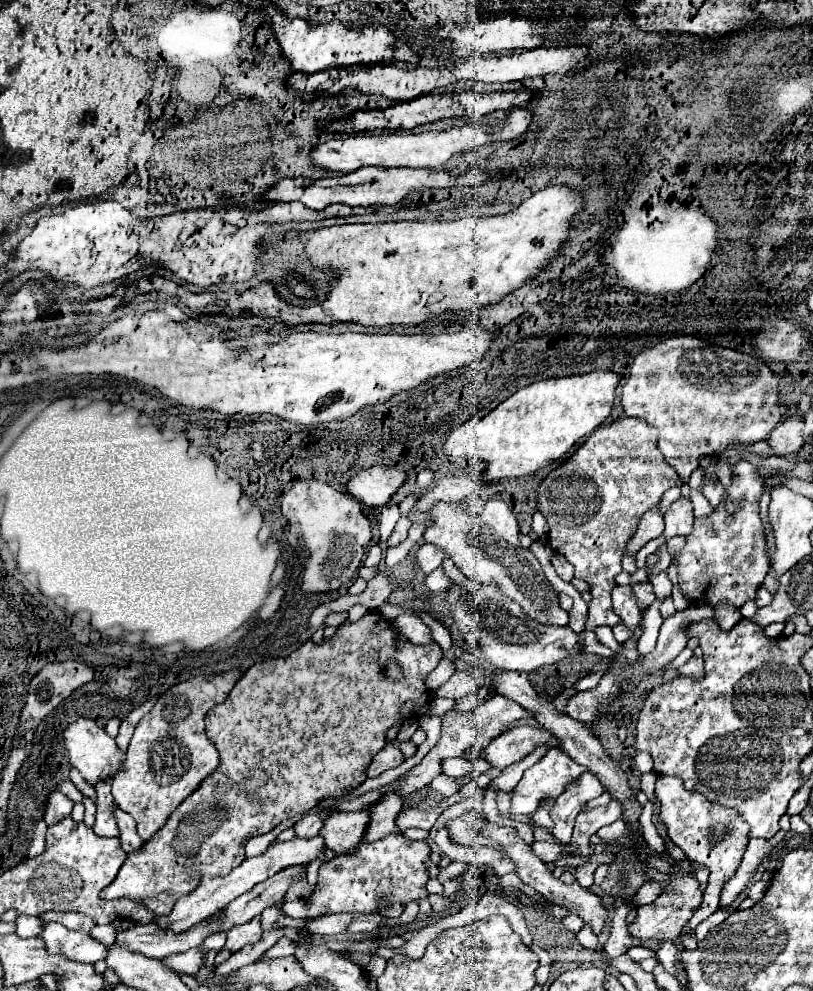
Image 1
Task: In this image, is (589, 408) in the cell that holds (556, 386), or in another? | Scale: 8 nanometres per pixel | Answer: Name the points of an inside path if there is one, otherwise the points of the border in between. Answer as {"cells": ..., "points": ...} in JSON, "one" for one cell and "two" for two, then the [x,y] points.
{"cells":"one","points":[[574,403]]}

